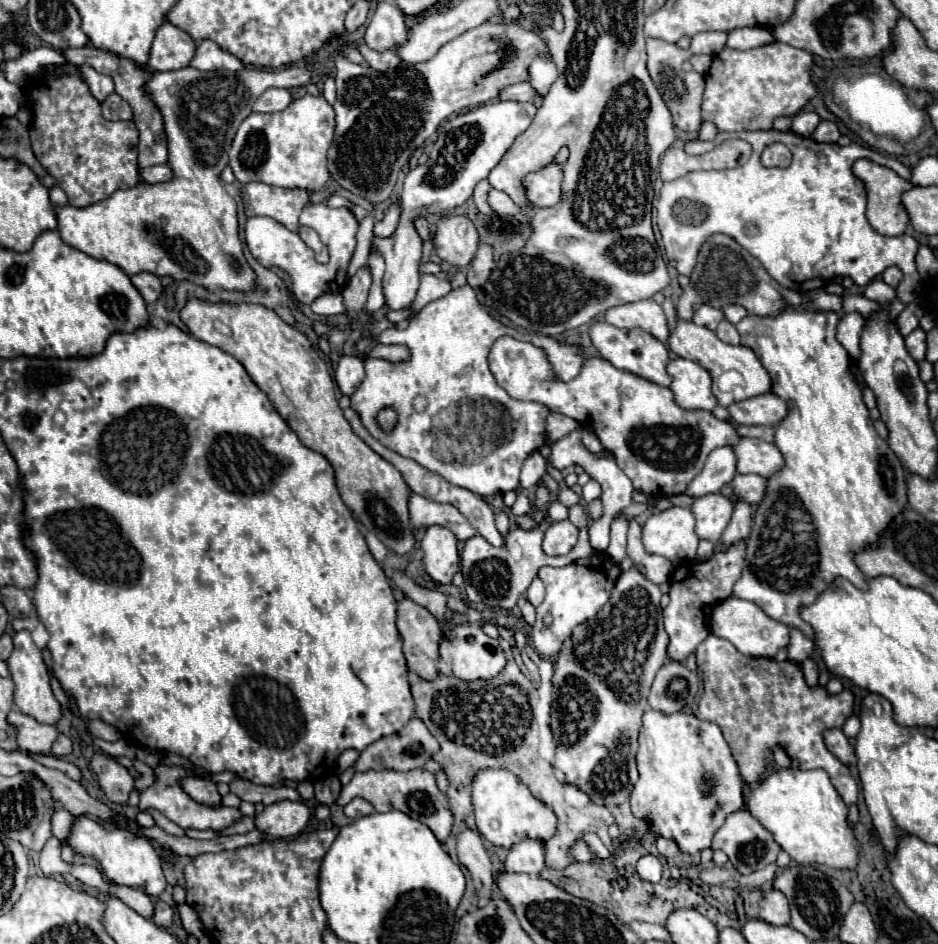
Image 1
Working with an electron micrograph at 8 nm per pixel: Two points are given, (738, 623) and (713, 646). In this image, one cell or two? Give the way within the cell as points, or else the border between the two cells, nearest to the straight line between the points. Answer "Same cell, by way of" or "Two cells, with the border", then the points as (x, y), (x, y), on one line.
Two cells, with the border (711, 634), (715, 634), (719, 638), (725, 638), (746, 657), (774, 658)

